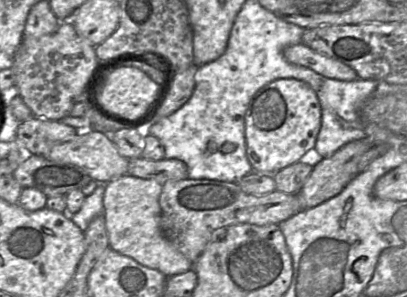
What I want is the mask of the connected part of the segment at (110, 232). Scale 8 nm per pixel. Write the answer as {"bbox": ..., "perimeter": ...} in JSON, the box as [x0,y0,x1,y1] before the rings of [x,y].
{"bbox":[103,174,194,278],"perimeter":[[[126,174],[108,182],[105,186],[103,216],[111,249],[143,266],[158,270],[167,278],[183,274],[193,268],[194,263],[179,252],[161,231],[159,204],[161,184],[152,179]]]}

